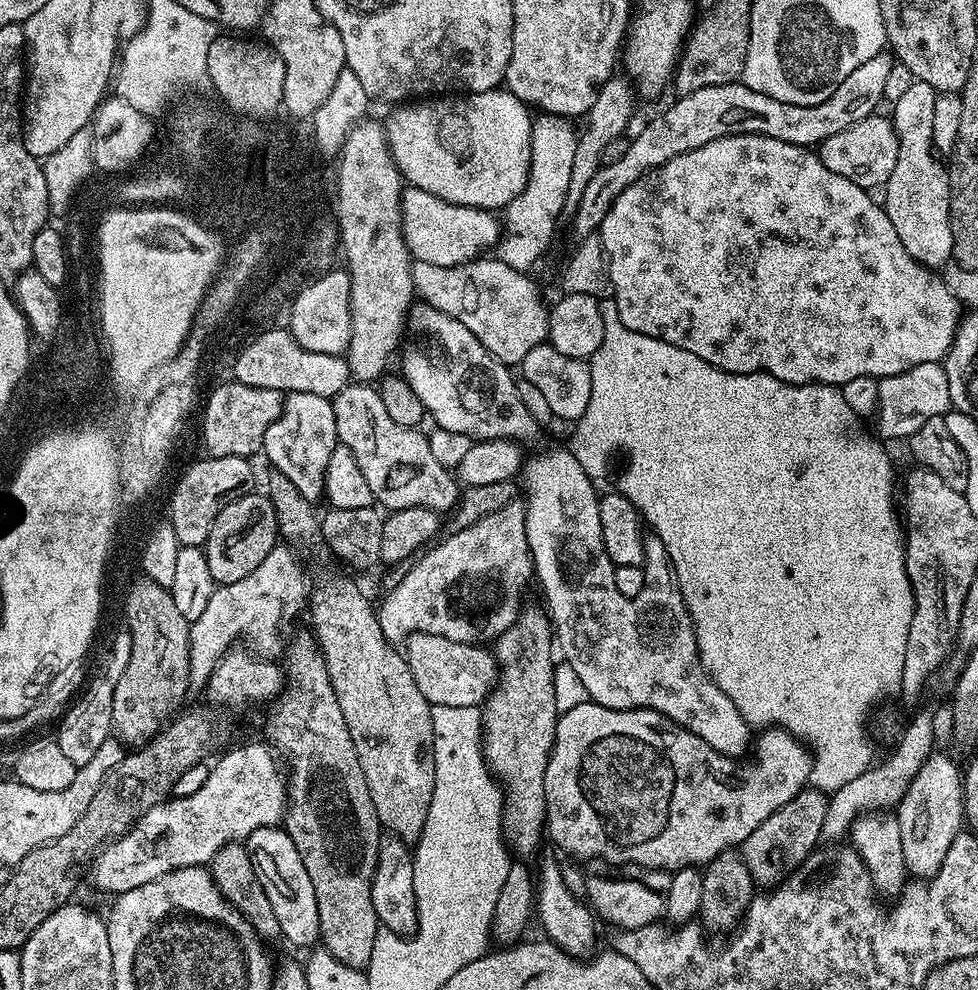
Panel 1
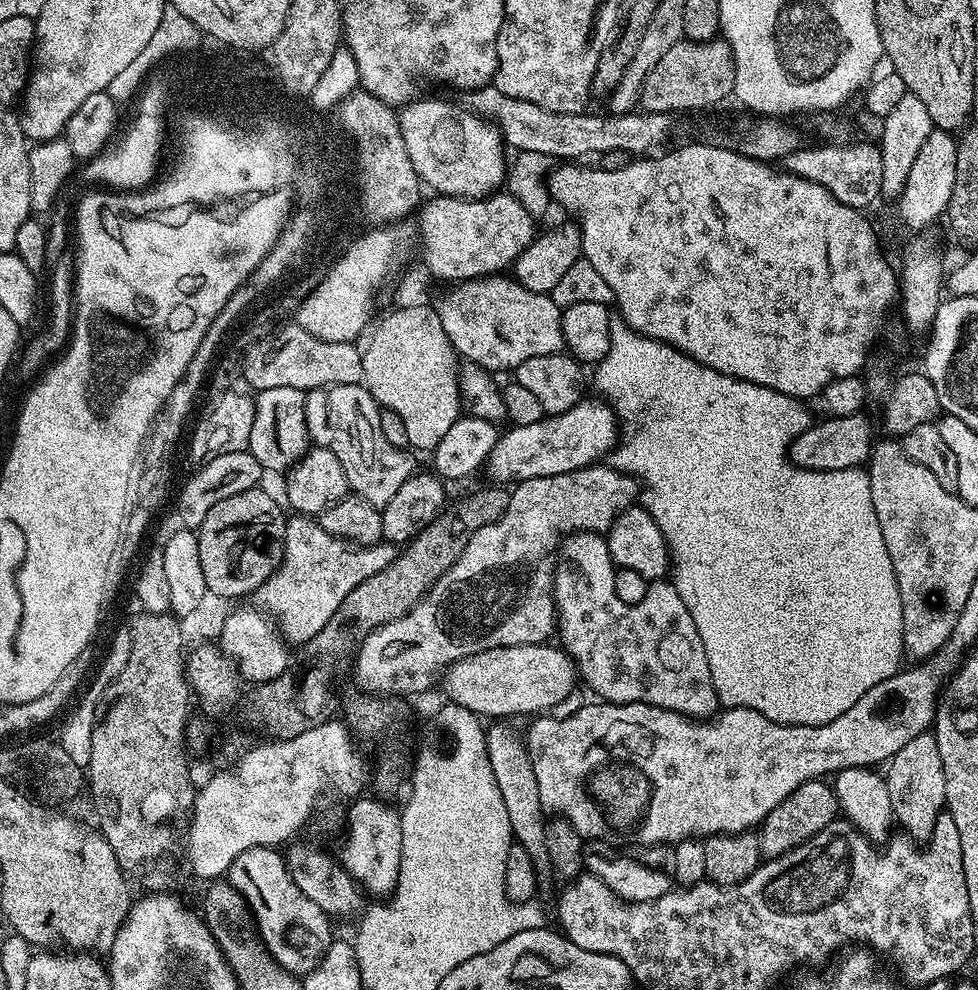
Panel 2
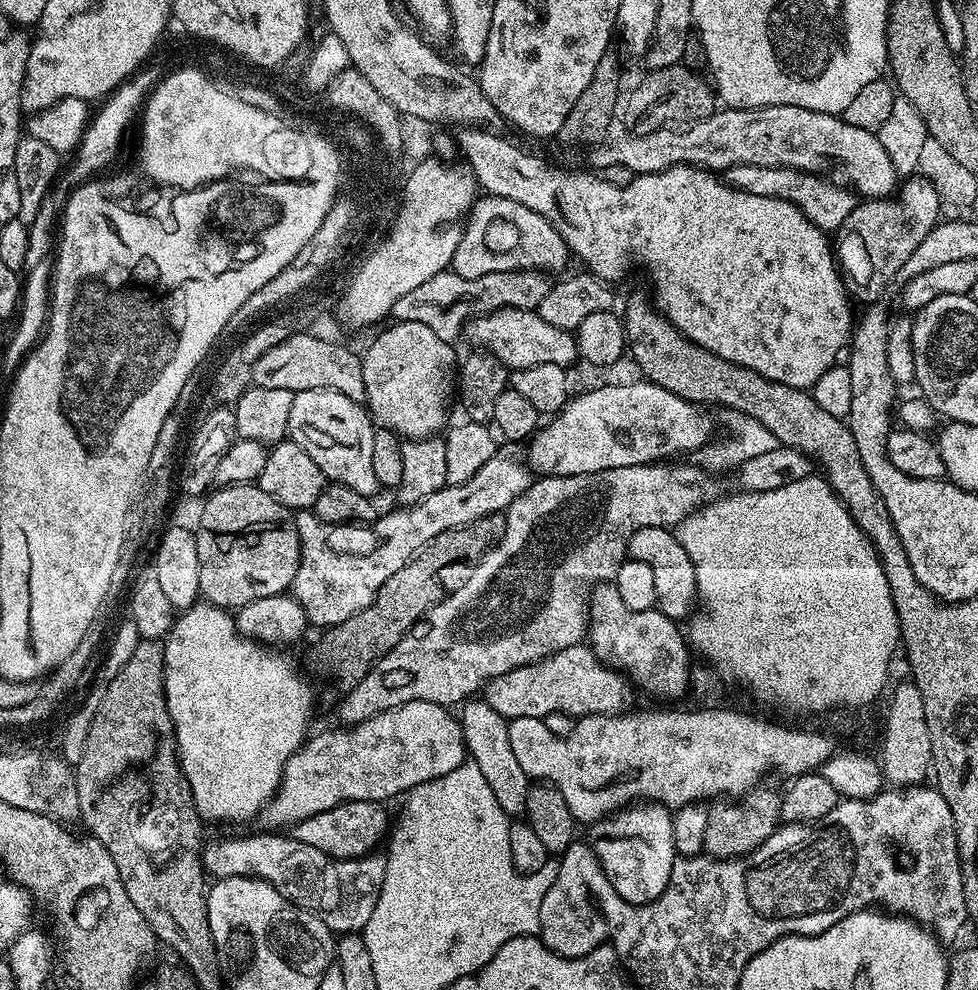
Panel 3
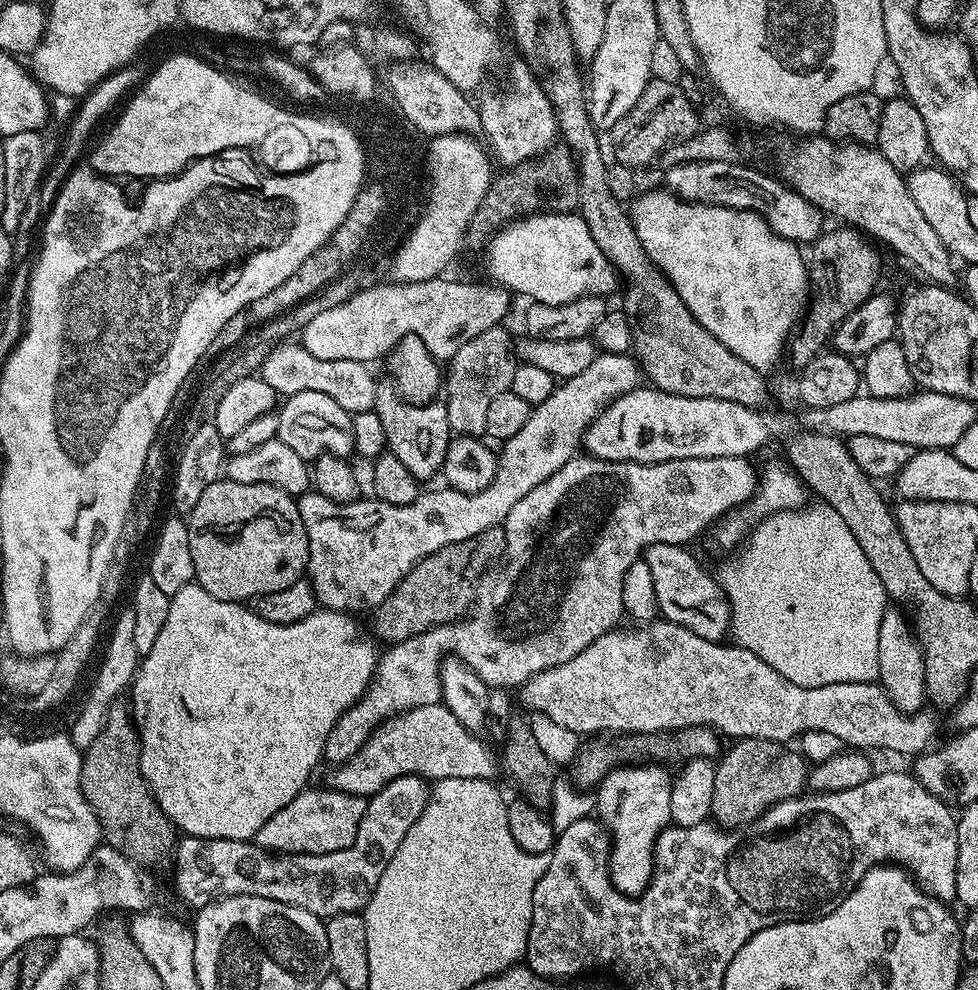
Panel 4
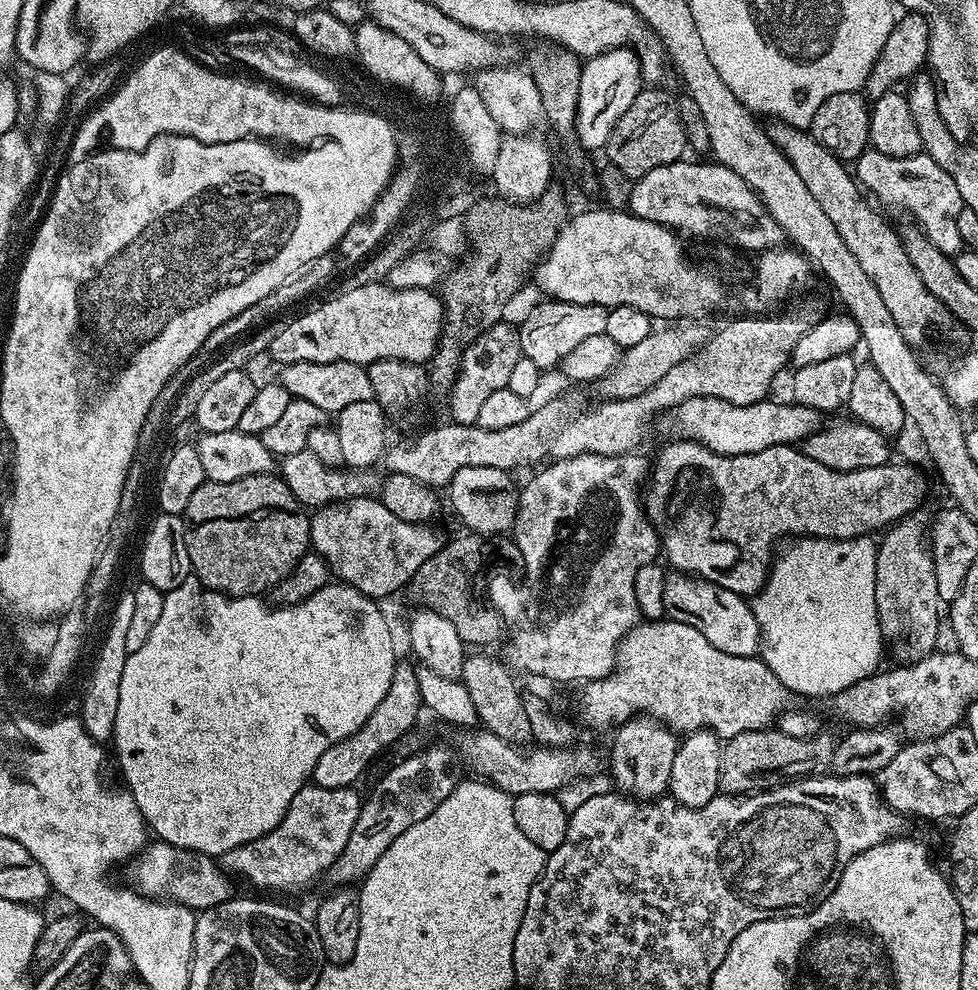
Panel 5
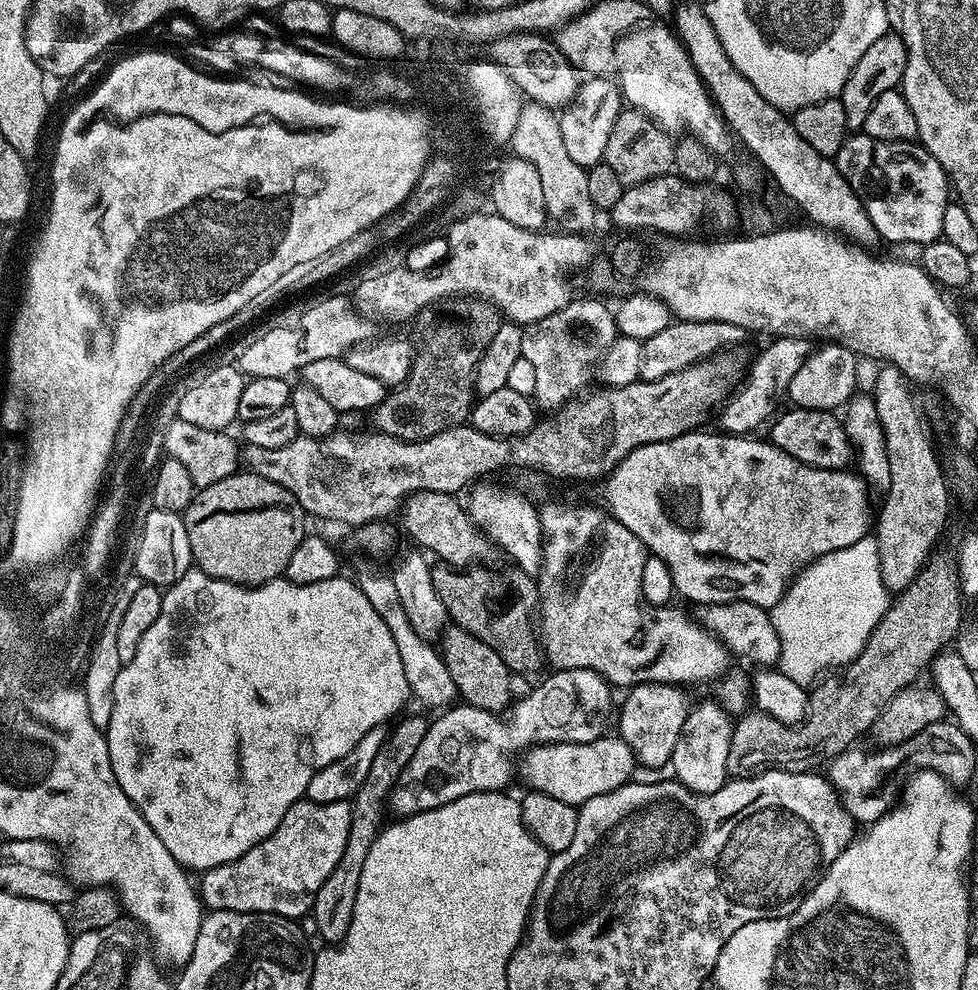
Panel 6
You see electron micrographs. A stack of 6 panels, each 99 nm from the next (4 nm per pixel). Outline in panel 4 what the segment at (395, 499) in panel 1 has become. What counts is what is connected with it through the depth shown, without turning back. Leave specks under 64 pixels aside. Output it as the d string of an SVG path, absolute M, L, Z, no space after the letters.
M306 390L302 394L287 397L278 408L278 430L276 439L286 442L294 454L303 460L312 462L323 452L335 456L351 457L352 447L356 444L356 432L352 429L353 417L330 394L318 394L314 390Z

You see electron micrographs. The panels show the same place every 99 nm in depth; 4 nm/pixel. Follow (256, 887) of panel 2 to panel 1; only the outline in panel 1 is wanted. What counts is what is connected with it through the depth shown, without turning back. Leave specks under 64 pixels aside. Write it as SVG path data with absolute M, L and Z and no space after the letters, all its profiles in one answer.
M277 826L254 830L248 835L246 847L260 877L260 885L266 890L266 898L270 898L274 918L278 918L280 936L300 948L311 949L320 940L318 898L314 898L314 882L310 882L310 874L306 874L306 866L302 866L294 842L283 827Z

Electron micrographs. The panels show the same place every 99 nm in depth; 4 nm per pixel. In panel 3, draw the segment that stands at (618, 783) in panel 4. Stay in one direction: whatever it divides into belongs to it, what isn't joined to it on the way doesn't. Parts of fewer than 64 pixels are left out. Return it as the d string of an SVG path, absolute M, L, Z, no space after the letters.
M633 802L626 808L614 812L610 816L604 816L595 821L587 829L587 843L591 844L610 886L618 895L631 904L649 904L651 900L657 900L666 890L670 882L670 874L674 862L678 859L674 846L674 830L672 829L673 813L662 804L655 802Z

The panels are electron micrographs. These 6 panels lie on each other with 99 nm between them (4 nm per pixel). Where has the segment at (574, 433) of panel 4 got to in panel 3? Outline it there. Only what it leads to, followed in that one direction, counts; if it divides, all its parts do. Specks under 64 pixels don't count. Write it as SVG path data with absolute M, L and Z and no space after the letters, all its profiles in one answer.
M504 442L497 447L490 459L484 463L482 470L461 484L448 484L442 490L430 494L430 498L422 498L420 504L409 504L397 507L397 512L388 512L371 521L367 526L357 522L354 524L327 524L318 518L315 511L300 510L295 513L300 539L300 565L298 574L294 574L290 592L296 601L304 607L309 625L323 630L333 624L346 622L346 618L354 618L358 610L366 610L374 602L378 590L406 562L410 562L438 534L451 528L466 528L478 518L489 516L495 512L504 512L511 504L532 485L534 476L530 471L525 453L516 442Z

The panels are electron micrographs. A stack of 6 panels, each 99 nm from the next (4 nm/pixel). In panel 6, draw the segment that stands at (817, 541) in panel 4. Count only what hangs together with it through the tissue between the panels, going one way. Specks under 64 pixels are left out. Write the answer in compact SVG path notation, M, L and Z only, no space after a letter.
M869 534L863 536L861 540L854 542L854 546L846 546L842 550L834 550L830 554L822 554L817 560L811 560L809 564L804 565L804 567L793 576L792 583L788 585L788 589L784 591L782 598L770 610L772 621L774 622L774 630L778 630L778 642L782 646L782 654L780 655L778 665L780 671L786 674L786 678L794 678L794 682L808 686L817 678L823 677L829 670L843 668L845 664L850 663L854 658L858 658L858 654L866 646L866 642L870 638L874 626L878 626L878 622L886 614L889 603L890 593L882 578L878 542L876 541L875 535Z

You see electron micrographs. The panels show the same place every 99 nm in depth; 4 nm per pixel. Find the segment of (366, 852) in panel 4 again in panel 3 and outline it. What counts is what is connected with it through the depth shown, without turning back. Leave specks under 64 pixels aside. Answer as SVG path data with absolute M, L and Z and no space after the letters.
M264 830L261 836L236 836L233 840L216 840L202 852L202 865L209 877L256 876L270 882L285 898L299 908L314 912L334 934L360 932L370 920L378 903L386 876L384 854L369 854L356 860L339 860L327 856L306 842L298 842L290 834Z

